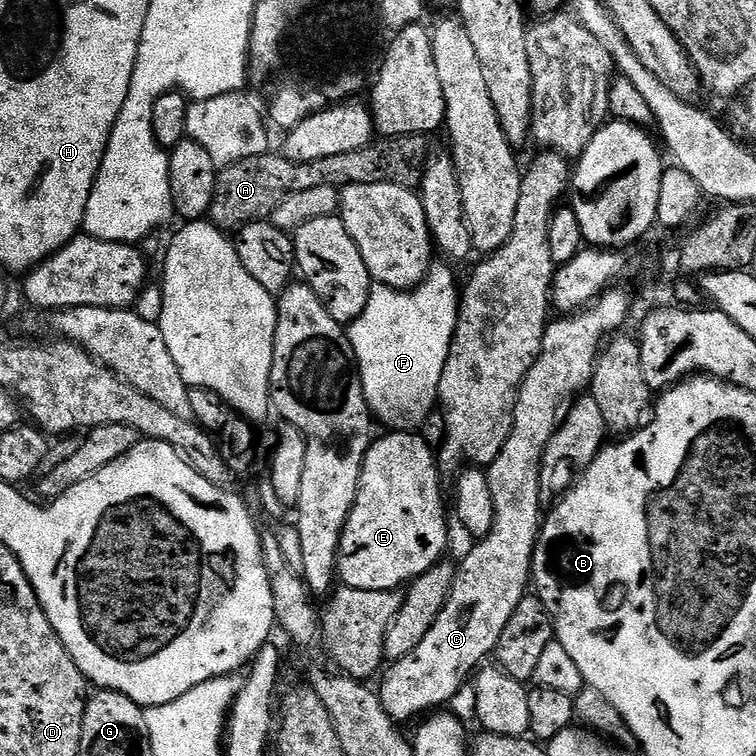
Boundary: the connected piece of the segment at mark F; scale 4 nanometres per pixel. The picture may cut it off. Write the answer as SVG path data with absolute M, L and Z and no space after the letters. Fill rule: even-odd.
M436 262L428 270L428 276L416 288L373 287L366 310L355 322L347 325L346 335L360 366L360 377L364 387L364 397L368 411L377 421L380 420L392 430L408 430L416 424L431 408L438 404L438 386L442 382L442 370L446 370L446 358L454 338L454 330L460 313L461 289L452 274L453 265Z

